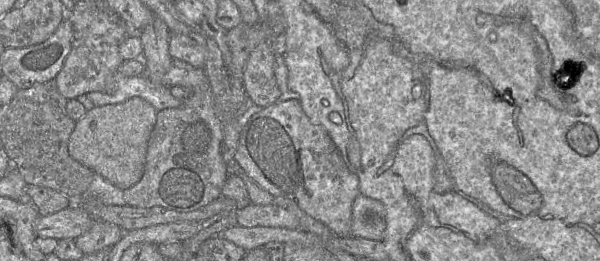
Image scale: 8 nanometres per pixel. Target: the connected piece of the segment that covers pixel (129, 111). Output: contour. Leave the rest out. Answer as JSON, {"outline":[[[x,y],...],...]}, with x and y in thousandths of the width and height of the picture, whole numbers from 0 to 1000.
{"outline":[[[233,372],[205,395],[157,406],[125,471],[115,529],[117,598],[202,728],[228,701],[238,663],[247,540],[260,471],[262,421]]]}

